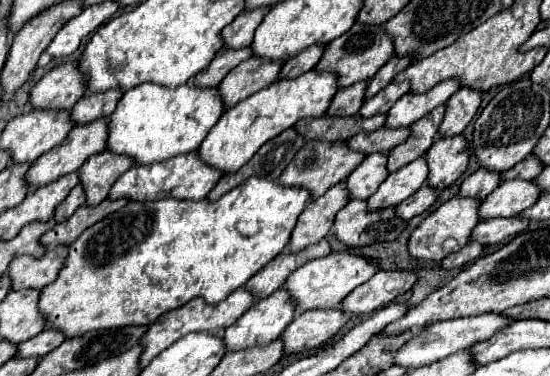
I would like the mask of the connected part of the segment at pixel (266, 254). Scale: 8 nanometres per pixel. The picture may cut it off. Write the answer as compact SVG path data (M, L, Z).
M248 179L244 181L240 187L228 191L228 195L224 195L222 199L218 199L216 203L208 203L206 199L202 201L176 201L176 199L164 199L164 201L154 201L154 203L128 203L126 207L122 207L120 211L112 213L110 217L94 223L92 227L88 227L68 249L68 257L56 277L54 283L46 285L40 291L40 301L38 301L38 309L42 313L42 317L46 319L50 329L56 329L60 333L64 333L66 339L72 337L80 337L88 331L98 331L98 329L118 329L118 327L128 327L128 325L150 325L154 323L164 311L172 311L178 309L182 305L186 305L188 301L192 301L194 297L202 297L208 305L218 305L220 301L224 301L232 291L236 291L238 287L246 285L246 281L256 275L268 261L272 261L278 253L282 253L282 249L286 247L290 233L296 225L298 215L302 213L302 209L306 207L306 203L310 201L310 195L306 189L300 187L282 187L276 185L274 181L268 179Z

